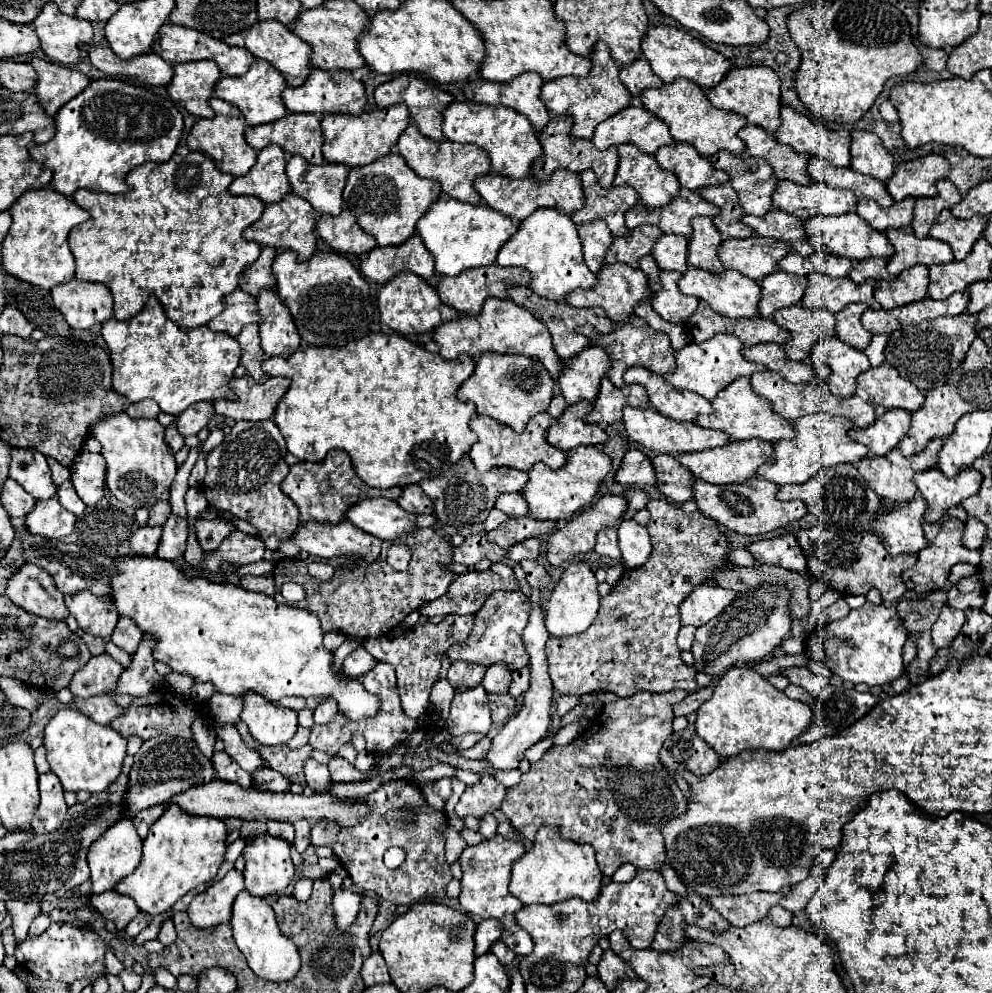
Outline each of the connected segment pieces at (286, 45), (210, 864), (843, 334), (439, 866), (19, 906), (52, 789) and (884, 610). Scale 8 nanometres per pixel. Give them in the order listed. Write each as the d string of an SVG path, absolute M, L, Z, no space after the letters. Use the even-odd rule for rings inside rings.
M273 19L271 21L257 21L253 27L239 31L239 33L233 33L233 35L227 35L221 41L225 41L227 45L245 47L253 57L269 61L279 73L283 73L289 87L299 87L311 71L311 65L309 65L311 47L307 43L303 43L303 39L299 39L293 31L289 31L289 27L285 27L279 21L273 21Z
M171 805L151 827L143 839L143 857L135 873L115 885L115 891L135 899L137 907L149 915L165 913L191 889L211 881L225 859L227 829L219 819L195 817L183 813L179 805Z
M851 303L835 315L835 319L837 319L835 333L837 333L837 337L843 343L847 343L849 347L859 349L859 351L863 351L867 347L867 343L871 341L871 333L865 331L863 325L861 325L863 311L867 311L865 303Z
M411 779L385 781L379 785L377 791L361 797L359 801L371 805L371 815L367 815L363 823L355 827L339 827L339 823L323 819L323 823L315 823L311 827L311 845L331 847L359 889L373 891L393 905L413 905L419 901L437 901L441 899L441 895L445 897L447 885L453 879L451 869L445 861L445 835L441 831L441 827L447 827L445 813L433 809L423 797L421 787L417 783L411 783ZM391 809L411 811L415 819L411 823L385 821L385 813ZM389 847L405 847L407 857L397 869L387 869L383 863L383 853Z
M9 899L5 901L7 913L13 919L13 931L17 937L17 943L27 939L27 931L31 921L41 912L41 904L37 901L21 901L21 899Z
M45 773L45 775L39 775L39 791L41 791L41 801L39 801L35 819L31 821L31 833L37 833L37 835L53 833L61 827L67 813L63 787L53 773Z
M865 603L859 609L839 621L817 627L809 637L809 655L825 663L833 673L841 675L851 683L867 685L887 685L889 681L905 673L903 663L903 645L909 631L903 627L903 619L897 615L895 607Z

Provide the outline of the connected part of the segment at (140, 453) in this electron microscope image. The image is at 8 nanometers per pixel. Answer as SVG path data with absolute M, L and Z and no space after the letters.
M123 411L105 415L93 423L89 437L95 437L103 445L101 455L107 461L105 483L119 501L135 509L151 507L161 493L171 487L175 479L175 457L167 449L165 429L157 423L157 419L131 419Z

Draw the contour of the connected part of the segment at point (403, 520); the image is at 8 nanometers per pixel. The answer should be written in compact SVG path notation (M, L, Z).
M383 497L365 499L357 503L355 507L351 507L351 511L347 511L347 519L355 527L383 541L393 541L403 531L415 529L415 515L403 511L397 505L397 501L383 499Z

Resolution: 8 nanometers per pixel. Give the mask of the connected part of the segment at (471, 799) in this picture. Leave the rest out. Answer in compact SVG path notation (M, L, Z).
M481 773L481 783L469 785L465 793L461 795L459 803L455 805L455 813L459 817L481 817L485 813L493 813L499 809L503 797L505 797L505 785L501 785L495 777L489 773Z

